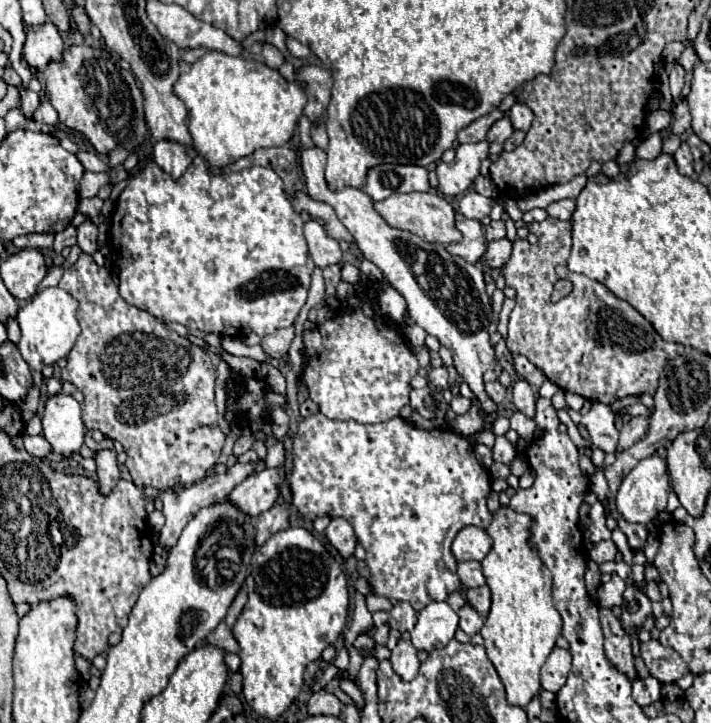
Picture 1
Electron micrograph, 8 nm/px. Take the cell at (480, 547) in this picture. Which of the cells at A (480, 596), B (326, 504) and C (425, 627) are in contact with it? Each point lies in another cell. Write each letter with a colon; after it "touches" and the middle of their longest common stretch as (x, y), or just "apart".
A: apart
B: touches (457, 533)
C: apart

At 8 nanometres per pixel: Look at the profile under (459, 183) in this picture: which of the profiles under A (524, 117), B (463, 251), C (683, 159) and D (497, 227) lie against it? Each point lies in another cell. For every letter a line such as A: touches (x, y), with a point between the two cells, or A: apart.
A: apart
B: apart
C: apart
D: apart

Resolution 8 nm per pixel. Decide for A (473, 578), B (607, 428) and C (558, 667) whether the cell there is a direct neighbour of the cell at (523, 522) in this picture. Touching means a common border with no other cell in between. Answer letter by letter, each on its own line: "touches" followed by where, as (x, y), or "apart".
A: touches (482, 572)
B: apart
C: touches (541, 665)

